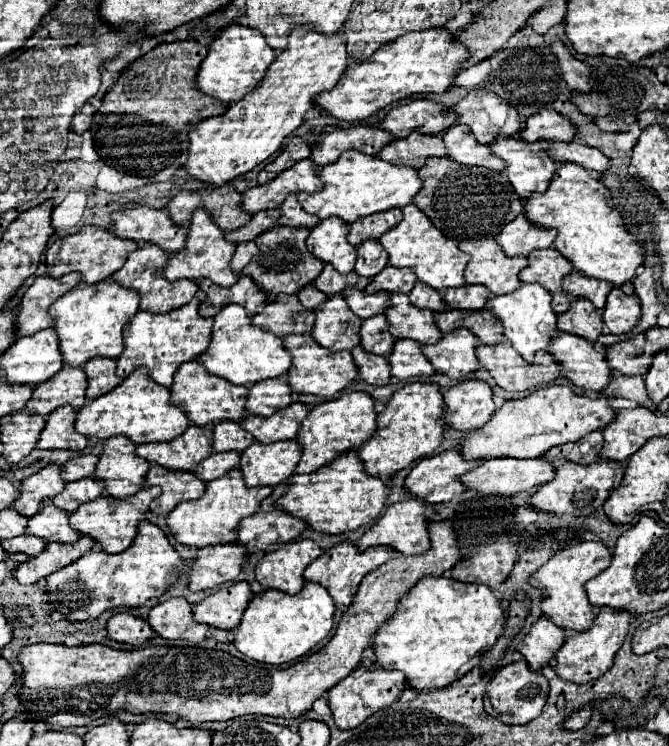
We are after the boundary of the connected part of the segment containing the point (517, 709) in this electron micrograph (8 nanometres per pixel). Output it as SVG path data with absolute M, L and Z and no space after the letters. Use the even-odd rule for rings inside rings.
M518 660L506 664L492 676L490 684L486 686L486 698L492 708L486 708L486 712L490 712L490 716L500 718L504 724L528 724L536 716L540 716L546 704L546 696L548 696L548 680L542 674L532 672L524 660Z

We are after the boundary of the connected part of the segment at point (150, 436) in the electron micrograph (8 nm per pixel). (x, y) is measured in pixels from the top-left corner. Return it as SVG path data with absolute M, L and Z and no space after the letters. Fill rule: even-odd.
M140 368L136 370L132 376L124 378L124 382L120 386L116 386L112 392L96 398L96 400L90 400L86 406L80 408L78 416L76 416L76 430L86 434L86 436L96 436L100 440L108 440L116 434L122 434L126 438L130 438L134 444L146 444L146 442L160 442L160 440L172 440L176 436L180 436L186 428L190 426L190 420L188 416L184 414L184 410L180 406L176 406L170 398L170 390L156 384L150 376L148 376L148 370Z

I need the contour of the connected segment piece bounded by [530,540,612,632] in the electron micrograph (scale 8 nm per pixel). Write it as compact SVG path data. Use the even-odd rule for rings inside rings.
M582 540L582 542L566 546L564 550L558 550L544 566L540 566L534 574L530 574L530 584L542 590L544 616L552 618L552 622L556 622L556 626L564 630L576 630L576 632L588 630L596 614L588 602L584 582L598 576L602 570L606 570L610 560L612 560L612 552L602 542Z

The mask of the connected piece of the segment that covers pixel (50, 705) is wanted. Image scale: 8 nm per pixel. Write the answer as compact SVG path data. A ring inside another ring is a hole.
M430 520L430 550L418 556L396 556L372 570L356 592L356 598L344 612L338 622L338 632L332 640L320 648L316 654L310 654L304 662L296 662L288 668L266 668L262 666L260 674L248 670L246 662L220 652L220 650L204 650L204 648L186 648L186 646L146 646L140 650L112 650L102 644L88 644L68 648L62 644L30 644L24 646L18 654L18 662L22 666L22 712L24 720L42 720L50 726L86 726L106 714L128 710L132 714L176 714L192 724L214 722L214 720L232 720L246 714L262 714L262 716L280 716L280 718L298 718L310 710L312 702L318 700L326 690L338 684L344 676L348 676L360 662L362 652L370 646L376 628L388 620L400 598L424 576L442 576L456 562L462 560L458 548L458 536L452 528L450 520Z

